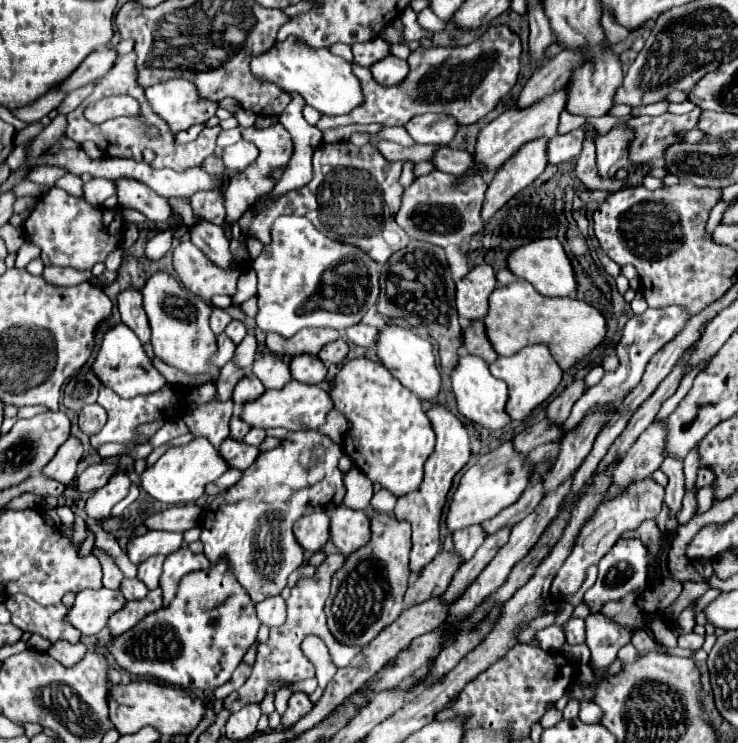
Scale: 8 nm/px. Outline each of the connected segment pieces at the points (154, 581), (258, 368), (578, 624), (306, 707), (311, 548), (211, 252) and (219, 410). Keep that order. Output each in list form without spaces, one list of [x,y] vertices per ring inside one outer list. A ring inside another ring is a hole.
[[[155,555],[147,561],[143,561],[139,565],[139,573],[137,577],[149,587],[149,589],[157,589],[159,587],[159,577],[161,577],[161,567],[163,567],[165,555]]]
[[[269,351],[257,353],[253,363],[253,373],[261,379],[265,389],[281,389],[293,379],[289,371],[289,363]]]
[[[569,619],[565,625],[565,635],[569,645],[579,645],[585,643],[585,621],[583,619]]]
[[[293,693],[289,697],[289,707],[287,707],[287,711],[285,711],[283,719],[281,719],[283,727],[293,727],[311,709],[313,709],[313,703],[311,703],[311,699],[305,693]]]
[[[317,511],[317,513],[301,517],[295,523],[293,533],[305,551],[315,553],[315,551],[323,549],[323,545],[329,541],[329,517],[327,517],[327,513]]]
[[[209,221],[197,223],[191,231],[191,243],[199,247],[209,261],[213,261],[217,267],[223,267],[225,271],[231,267],[231,251],[229,251],[229,241],[223,235],[223,229],[219,225],[213,225]]]
[[[231,401],[207,403],[207,405],[201,405],[193,411],[189,411],[183,417],[183,421],[195,437],[207,437],[213,443],[213,447],[219,449],[219,445],[225,439],[225,433],[229,435],[231,415],[233,415],[233,403]]]

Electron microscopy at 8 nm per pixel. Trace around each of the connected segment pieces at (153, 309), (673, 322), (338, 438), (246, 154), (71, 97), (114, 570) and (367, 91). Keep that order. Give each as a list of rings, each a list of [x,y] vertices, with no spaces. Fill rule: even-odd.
[[[163,271],[155,273],[145,283],[141,287],[141,293],[143,293],[143,307],[149,317],[149,325],[151,325],[151,345],[153,345],[155,357],[159,357],[167,365],[179,367],[187,373],[209,371],[215,379],[217,369],[209,367],[209,357],[217,351],[217,343],[215,343],[215,333],[209,327],[209,317],[215,307],[219,307],[219,309],[229,307],[231,299],[217,295],[217,297],[213,297],[213,301],[207,303],[207,301],[199,299],[197,295],[191,295],[191,291],[181,287],[181,283],[175,277],[171,277],[169,273],[163,273]]]
[[[665,307],[665,309],[647,309],[643,315],[633,315],[623,331],[621,331],[621,337],[617,341],[617,347],[615,347],[615,355],[619,359],[619,365],[615,371],[605,371],[603,379],[587,389],[583,393],[583,397],[573,405],[573,411],[571,415],[567,417],[567,421],[563,423],[565,431],[575,427],[583,415],[593,407],[593,405],[603,405],[603,403],[619,403],[641,379],[643,371],[645,371],[645,365],[647,361],[651,359],[651,355],[655,355],[667,341],[671,341],[681,329],[683,329],[683,323],[689,319],[689,315],[681,309],[681,307]]]
[[[331,411],[331,415],[327,417],[327,423],[321,427],[321,429],[317,429],[321,435],[325,435],[325,437],[329,437],[333,443],[341,443],[343,441],[343,435],[345,435],[345,431],[347,431],[347,421],[343,419],[343,415],[339,415],[339,411]]]
[[[239,141],[227,149],[223,149],[223,163],[227,171],[239,171],[243,169],[245,161],[255,161],[259,157],[259,151],[255,145],[247,141]]]
[[[89,83],[89,85],[85,85],[85,87],[81,87],[81,89],[71,91],[71,93],[65,97],[65,101],[59,105],[59,113],[61,113],[61,115],[71,113],[71,111],[93,91],[93,87],[95,87],[95,83]]]
[[[93,547],[93,555],[97,555],[97,559],[103,565],[103,585],[111,587],[111,589],[119,589],[124,575],[119,571],[113,557],[107,551],[101,551],[101,547]]]
[[[491,25],[487,33],[483,33],[479,39],[475,39],[471,45],[463,49],[451,49],[451,47],[419,47],[411,51],[407,63],[409,63],[409,79],[403,81],[401,87],[383,87],[379,85],[371,71],[361,65],[353,65],[353,73],[363,83],[363,107],[359,111],[353,111],[351,115],[345,115],[343,119],[327,117],[317,123],[317,129],[329,129],[337,125],[369,125],[369,123],[381,123],[385,127],[393,125],[405,125],[407,119],[419,115],[419,113],[447,113],[457,119],[459,125],[471,125],[477,123],[481,117],[485,117],[491,109],[495,109],[497,101],[505,97],[517,77],[519,77],[519,57],[521,57],[521,39],[515,31],[511,31],[507,25]]]

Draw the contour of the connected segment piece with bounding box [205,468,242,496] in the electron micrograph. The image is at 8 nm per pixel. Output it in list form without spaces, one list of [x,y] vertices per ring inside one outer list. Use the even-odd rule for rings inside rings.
[[[230,468],[215,482],[210,483],[205,488],[205,494],[208,496],[214,496],[219,493],[223,493],[226,489],[235,483],[237,483],[242,476],[242,471]]]

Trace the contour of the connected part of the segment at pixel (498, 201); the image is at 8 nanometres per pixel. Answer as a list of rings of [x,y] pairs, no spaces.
[[[535,139],[519,147],[519,151],[503,163],[493,175],[485,203],[483,203],[483,219],[489,219],[495,211],[499,211],[513,195],[525,189],[531,181],[535,181],[547,167],[547,143],[549,139]]]

